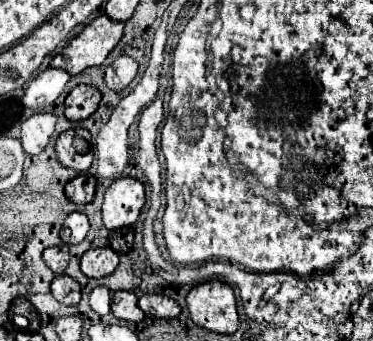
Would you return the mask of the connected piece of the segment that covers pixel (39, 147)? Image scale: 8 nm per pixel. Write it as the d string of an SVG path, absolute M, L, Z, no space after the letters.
M34 113L22 123L22 147L28 155L40 155L54 133L56 115L52 113Z

